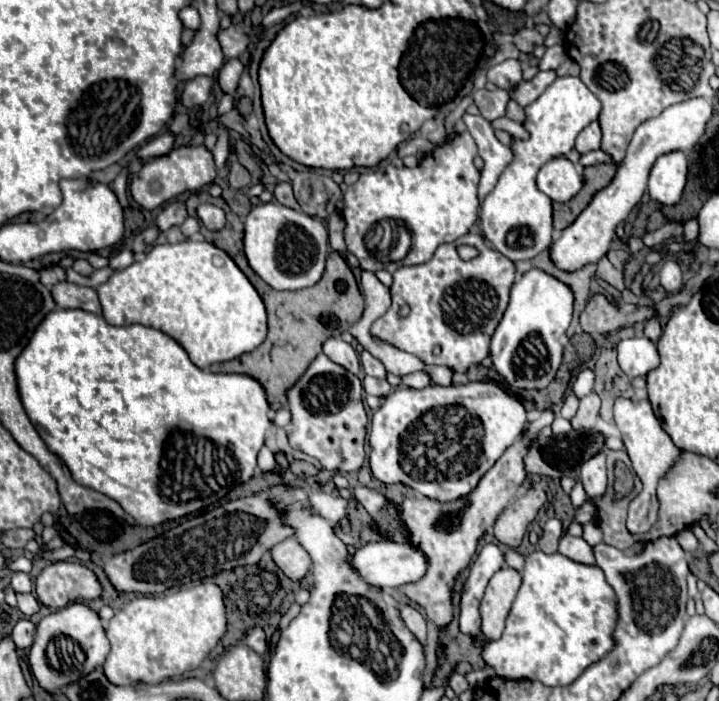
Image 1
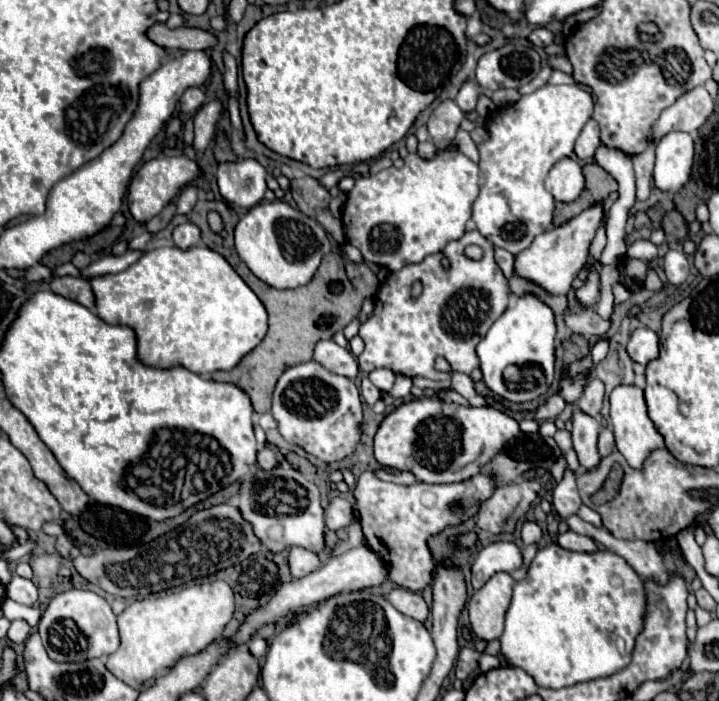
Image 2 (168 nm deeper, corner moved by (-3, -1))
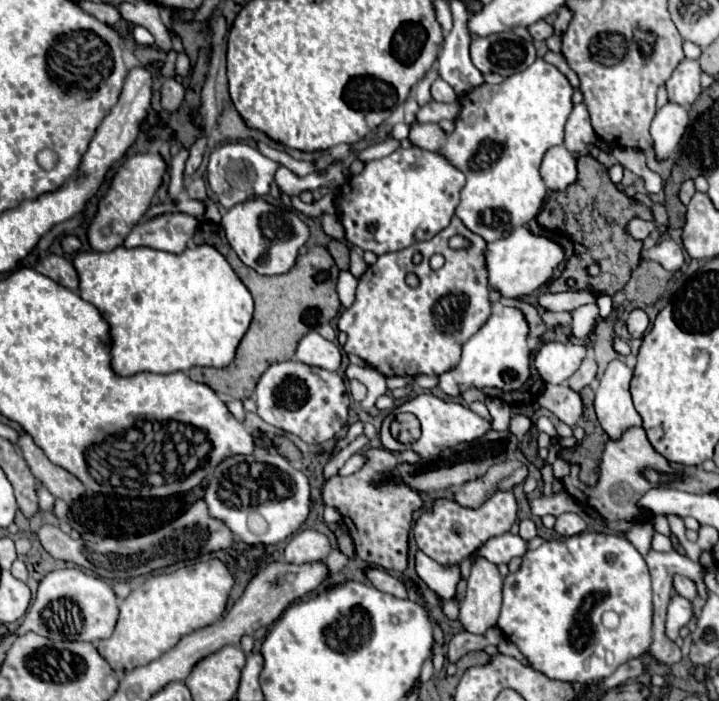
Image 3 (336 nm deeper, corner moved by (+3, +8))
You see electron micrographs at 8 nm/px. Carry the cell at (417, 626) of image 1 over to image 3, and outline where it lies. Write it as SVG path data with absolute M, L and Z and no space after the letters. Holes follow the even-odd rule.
M368 567L368 569L366 569L366 577L368 577L368 581L370 581L378 591L384 591L384 593L396 595L396 597L400 597L400 599L406 599L406 597L408 597L406 587L404 587L396 577L388 575L384 569Z

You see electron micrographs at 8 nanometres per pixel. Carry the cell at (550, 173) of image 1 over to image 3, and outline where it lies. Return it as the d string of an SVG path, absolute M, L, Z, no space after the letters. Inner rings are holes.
M564 145L550 147L542 159L540 175L548 189L566 189L576 179L576 157Z

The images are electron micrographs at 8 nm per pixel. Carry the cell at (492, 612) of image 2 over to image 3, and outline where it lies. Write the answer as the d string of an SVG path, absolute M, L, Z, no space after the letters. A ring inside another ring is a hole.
M484 557L472 561L466 597L460 603L458 621L470 633L486 633L496 625L502 605L502 577L498 567Z

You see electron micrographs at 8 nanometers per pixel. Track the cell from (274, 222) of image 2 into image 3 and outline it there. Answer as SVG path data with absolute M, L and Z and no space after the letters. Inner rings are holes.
M250 199L234 205L222 215L220 223L224 227L228 243L232 245L240 261L260 275L282 275L290 271L296 263L300 247L310 237L310 229L296 213L274 207L262 199Z

